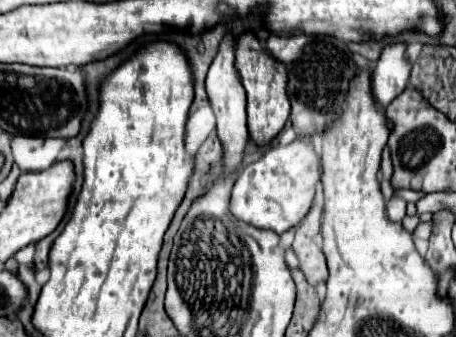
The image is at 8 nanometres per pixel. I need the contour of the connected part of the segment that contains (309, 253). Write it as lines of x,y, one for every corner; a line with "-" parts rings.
321,194
315,198
315,204
311,208
311,212
305,216
303,226
299,226
295,242
293,242
293,250
299,258
301,270
305,272
307,280
311,284
319,284
325,282
327,278
327,262
323,252
313,244
313,236
319,232
319,224
321,224
321,204
323,198

